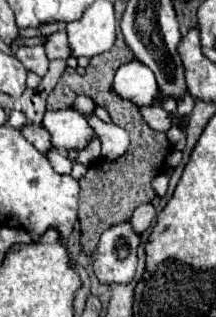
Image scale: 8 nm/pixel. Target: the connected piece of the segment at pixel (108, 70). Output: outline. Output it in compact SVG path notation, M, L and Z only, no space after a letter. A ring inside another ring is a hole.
M118 33L114 49L110 49L108 53L102 53L98 57L92 57L84 77L80 77L76 73L76 69L68 67L48 97L48 109L56 111L56 109L70 107L70 103L74 103L76 95L88 95L94 99L94 103L98 103L100 107L104 107L110 113L110 119L114 125L124 127L130 135L130 147L122 157L118 157L114 161L106 161L106 159L94 161L88 167L88 173L80 179L80 209L78 209L80 245L82 245L82 253L86 253L86 255L92 255L96 251L102 231L106 231L108 227L112 227L116 223L128 221L140 203L150 203L156 197L150 183L156 175L162 173L160 167L164 165L166 155L170 153L170 141L168 141L166 133L152 131L148 127L148 123L142 119L138 107L130 101L120 99L112 91L114 71L120 65L130 63L132 59L134 59L134 55L130 53L124 37Z

